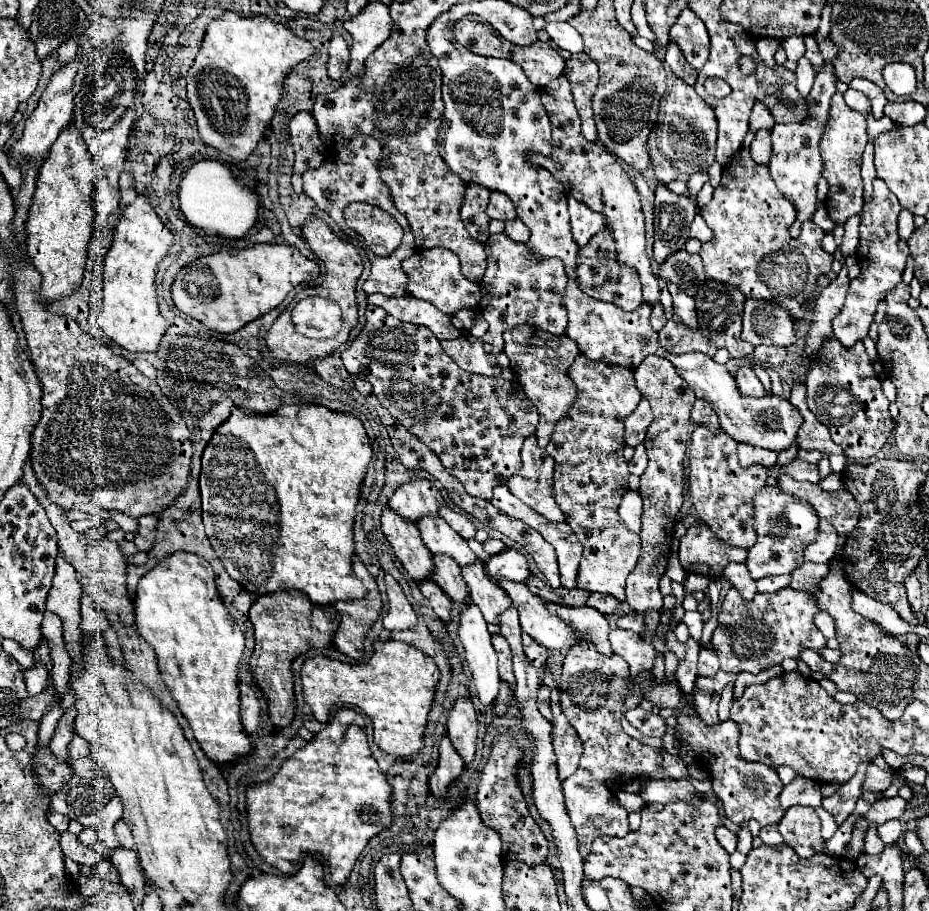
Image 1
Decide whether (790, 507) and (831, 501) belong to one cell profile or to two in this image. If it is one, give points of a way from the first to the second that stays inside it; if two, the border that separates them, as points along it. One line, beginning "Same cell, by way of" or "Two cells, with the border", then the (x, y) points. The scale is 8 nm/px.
Two cells, with the border (777, 485), (787, 495), (799, 498), (805, 503), (810, 504), (817, 512), (819, 519)

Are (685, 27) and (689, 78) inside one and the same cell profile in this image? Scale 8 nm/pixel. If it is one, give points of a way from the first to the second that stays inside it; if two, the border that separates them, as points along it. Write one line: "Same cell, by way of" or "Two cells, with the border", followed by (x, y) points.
Two cells, with the border (669, 41), (676, 43), (680, 47), (680, 50), (682, 51), (684, 58), (686, 58), (686, 60), (698, 71)

